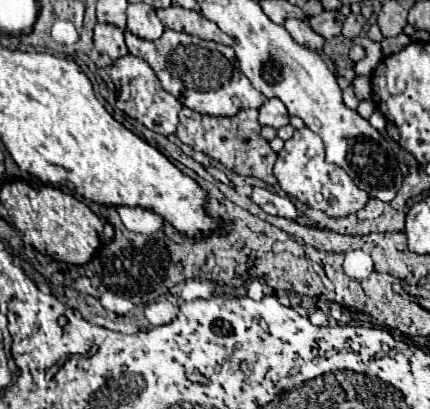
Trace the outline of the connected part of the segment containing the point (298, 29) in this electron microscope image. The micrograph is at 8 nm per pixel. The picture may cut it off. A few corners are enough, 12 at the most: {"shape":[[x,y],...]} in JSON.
{"shape":[[286,20],[290,36],[312,50],[322,50],[324,38],[304,20]]}

